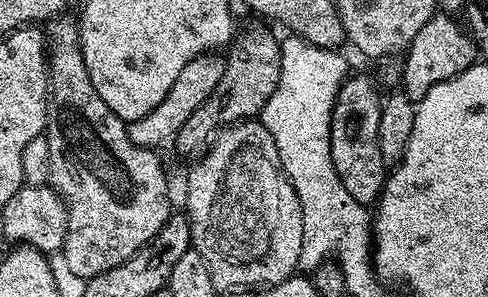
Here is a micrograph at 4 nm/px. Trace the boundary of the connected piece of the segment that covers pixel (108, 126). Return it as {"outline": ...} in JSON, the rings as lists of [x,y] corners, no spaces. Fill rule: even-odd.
{"outline":[[[54,16],[45,27],[50,72],[50,97],[44,137],[48,142],[48,185],[66,203],[66,239],[60,253],[64,260],[84,279],[95,278],[100,272],[116,268],[133,256],[139,248],[147,246],[158,235],[163,224],[170,219],[170,186],[166,183],[166,170],[149,146],[138,146],[130,138],[127,123],[123,122],[92,88],[88,68],[84,64],[78,41],[78,23],[70,16]]]}

